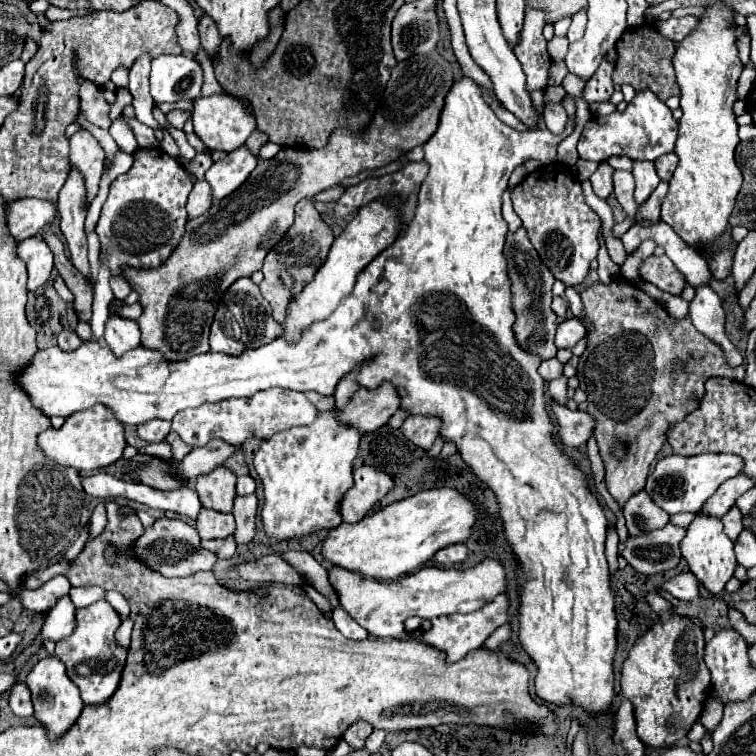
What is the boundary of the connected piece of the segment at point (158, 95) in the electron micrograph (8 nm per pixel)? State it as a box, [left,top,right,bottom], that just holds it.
[149,55,203,103]

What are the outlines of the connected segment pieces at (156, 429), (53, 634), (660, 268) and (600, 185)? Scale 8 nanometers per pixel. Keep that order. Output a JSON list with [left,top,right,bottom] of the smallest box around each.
[[137,419,171,443],[41,595,75,641],[641,255,685,295],[589,163,613,199]]

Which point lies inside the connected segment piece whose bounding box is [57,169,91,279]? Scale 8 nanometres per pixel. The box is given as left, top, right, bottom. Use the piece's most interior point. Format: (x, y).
(72, 201)

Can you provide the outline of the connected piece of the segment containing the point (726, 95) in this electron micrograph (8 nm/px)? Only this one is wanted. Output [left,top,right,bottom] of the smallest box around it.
[661,5,743,251]

